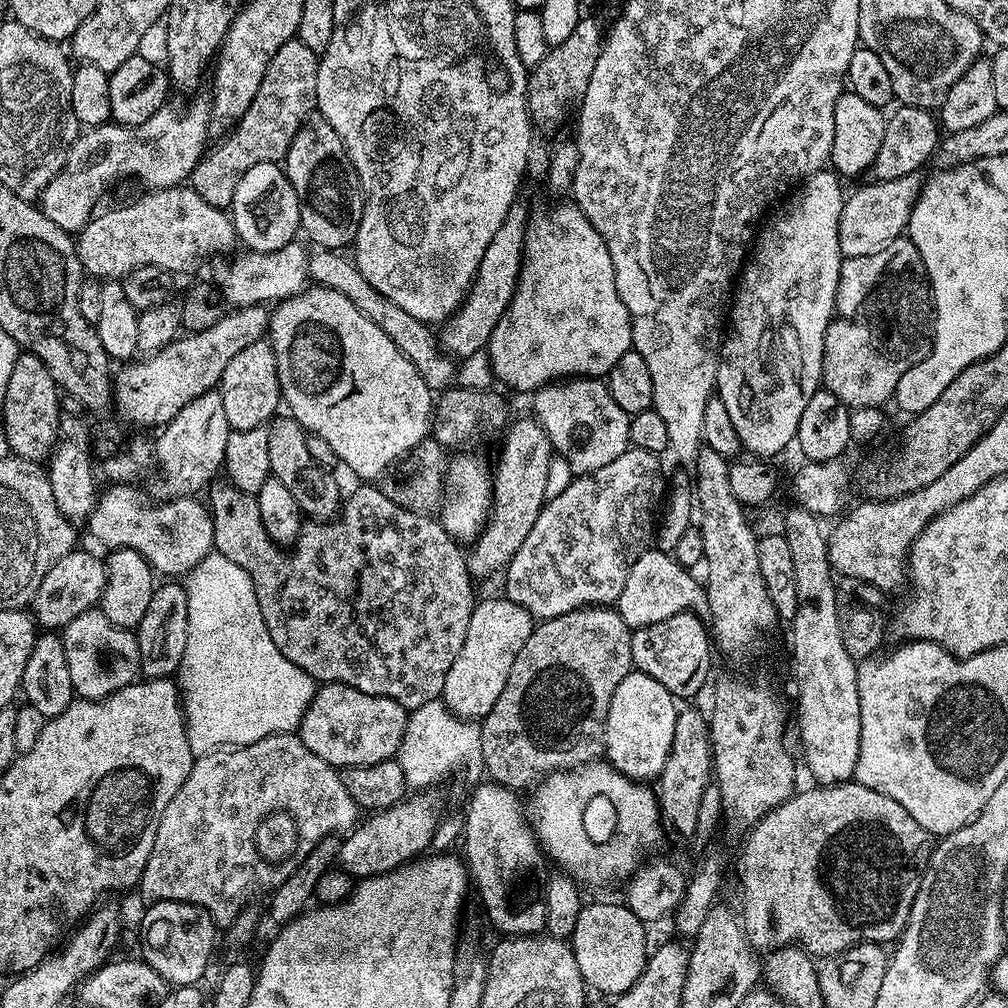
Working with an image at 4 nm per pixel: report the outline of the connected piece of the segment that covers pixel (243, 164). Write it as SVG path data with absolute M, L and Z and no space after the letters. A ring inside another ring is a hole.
M298 38L287 40L282 50L278 50L278 54L270 58L270 66L266 66L262 86L258 86L258 94L254 94L254 102L250 102L250 110L246 110L246 114L242 114L242 118L235 122L231 131L225 135L229 136L213 152L211 149L207 154L201 156L200 161L194 166L190 177L190 187L198 194L198 198L210 202L210 206L215 208L231 209L234 190L242 174L246 174L250 166L258 166L262 162L274 164L283 161L285 154L290 150L290 142L294 142L294 134L298 134L304 121L313 115L316 108L319 65L318 54L310 50L310 46L306 46Z

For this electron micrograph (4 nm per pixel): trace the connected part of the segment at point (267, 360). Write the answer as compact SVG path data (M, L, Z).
M267 339L250 342L246 350L230 358L222 374L218 391L221 394L223 409L231 431L250 430L265 427L277 415L281 407L280 383L278 382L278 362L274 350Z

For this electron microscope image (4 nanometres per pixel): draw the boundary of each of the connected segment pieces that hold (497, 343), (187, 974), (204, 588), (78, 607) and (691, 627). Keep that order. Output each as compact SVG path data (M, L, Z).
M575 202L568 204L556 204L549 212L540 212L528 221L528 228L524 231L524 260L520 265L520 281L516 283L516 293L512 296L507 310L502 314L498 326L494 326L494 334L488 339L487 353L489 364L492 367L492 375L497 381L504 383L506 387L513 388L516 392L535 393L537 389L544 388L548 384L555 384L565 378L573 377L607 377L608 371L632 348L632 323L630 314L618 294L618 286L614 278L614 262L610 262L610 250L606 250L606 242L594 226L590 226L590 218L582 214L582 210Z
M163 900L157 904L148 904L146 910L148 913L144 916L143 960L150 966L154 966L154 970L158 970L158 974L162 974L162 978L166 978L169 985L199 985L200 979L204 976L204 971L208 968L208 963L212 960L212 951L216 948L218 925L212 919L212 915L205 908L199 908L197 904L187 904L177 900Z
M213 550L204 560L189 570L188 574L183 577L182 583L188 599L188 629L186 630L186 654L182 654L178 673L178 687L184 706L184 723L192 727L190 750L196 748L196 740L200 740L196 732L208 732L208 748L211 752L215 751L212 744L217 744L219 749L231 748L241 744L253 744L262 738L273 736L275 732L295 733L314 698L318 684L310 674L306 674L306 670L294 666L294 662L290 662L290 658L286 658L286 654L282 654L282 650L274 646L274 638L270 638L270 630L266 630L266 622L262 618L262 610L258 606L258 594L254 594L254 582L250 582L250 574L246 574L242 566L234 566L234 562L230 562L230 558L226 558L221 552Z
M80 551L67 552L46 570L46 578L42 578L42 586L38 586L30 605L30 615L41 629L63 630L78 614L86 614L99 605L106 586L105 561L92 552Z
M692 611L674 614L665 621L635 629L630 642L633 669L650 674L654 682L662 682L662 686L677 698L696 696L703 690L712 672L712 648L714 640L709 625Z

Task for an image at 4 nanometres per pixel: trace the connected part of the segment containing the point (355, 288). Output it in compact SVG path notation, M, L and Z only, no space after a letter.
M340 250L313 251L308 258L309 281L313 285L346 294L346 298L350 298L350 302L354 302L354 306L358 306L358 310L362 310L362 314L366 314L366 318L370 318L370 322L374 322L374 326L378 326L378 330L382 330L382 334L386 334L386 338L390 338L390 342L394 342L394 346L398 346L398 350L402 350L402 354L410 358L410 362L418 370L418 374L422 374L428 388L443 390L453 387L457 365L453 357L441 348L437 333L429 325L414 318L414 314L406 314L402 306L390 302L386 294L378 294L378 290L374 290L374 286L370 286L366 278L362 278L355 263L349 257L347 260L344 255Z

